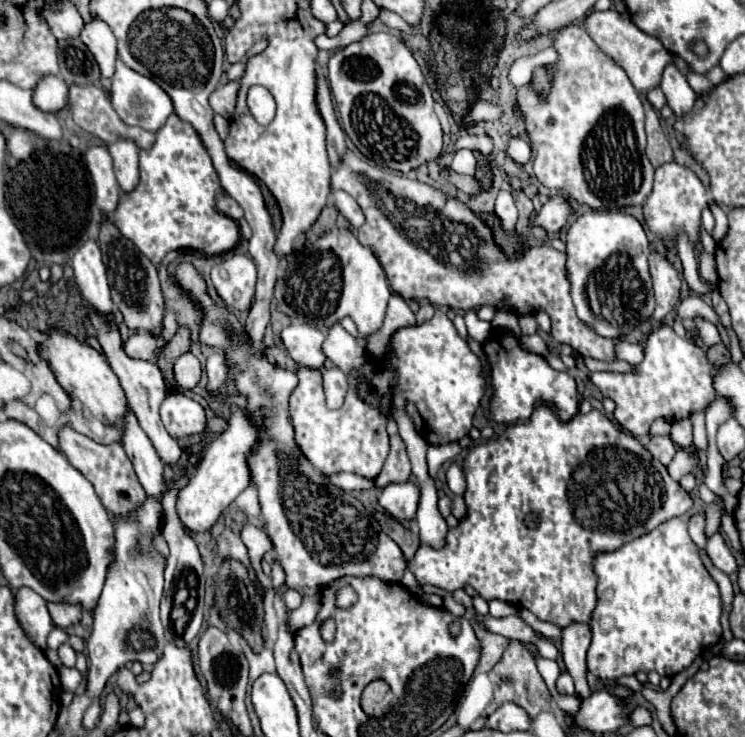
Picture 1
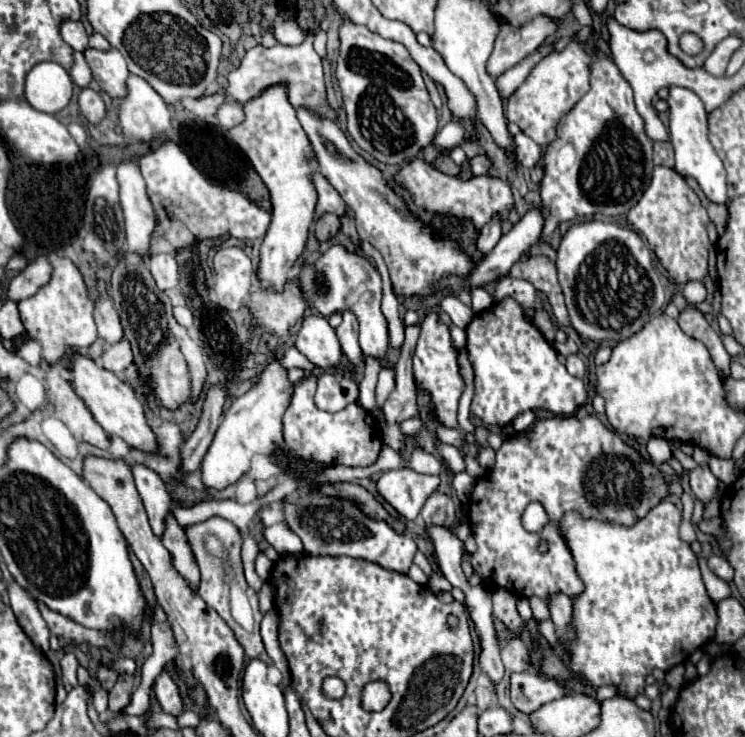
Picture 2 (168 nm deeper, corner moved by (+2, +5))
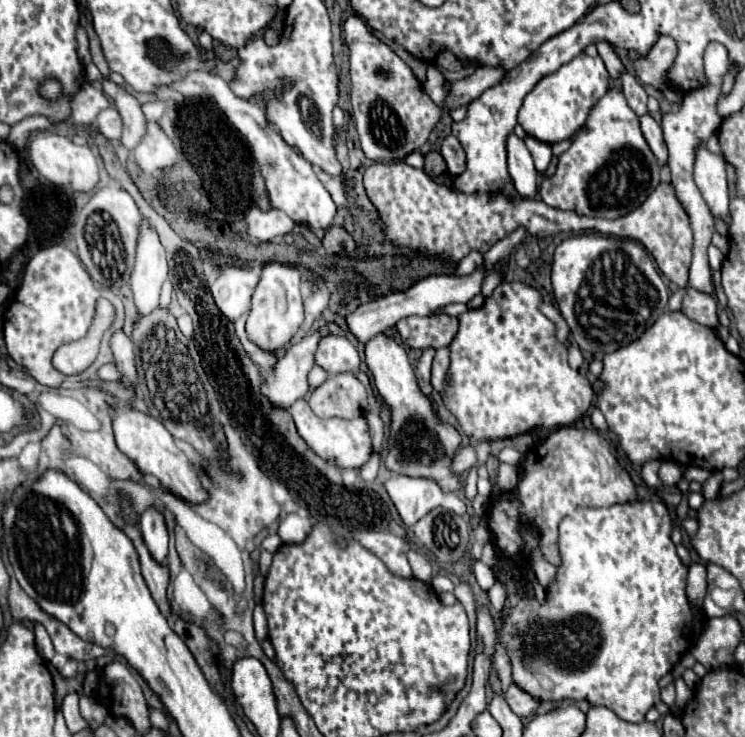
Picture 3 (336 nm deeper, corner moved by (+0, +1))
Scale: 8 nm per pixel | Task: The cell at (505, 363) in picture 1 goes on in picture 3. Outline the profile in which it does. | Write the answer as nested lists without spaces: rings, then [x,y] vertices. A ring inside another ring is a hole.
[[[504,281],[480,309],[458,317],[460,327],[450,343],[452,385],[446,387],[444,405],[468,437],[492,441],[540,425],[572,425],[592,405],[592,385],[570,369],[568,351],[558,343],[554,323],[540,313],[540,301],[534,287]]]

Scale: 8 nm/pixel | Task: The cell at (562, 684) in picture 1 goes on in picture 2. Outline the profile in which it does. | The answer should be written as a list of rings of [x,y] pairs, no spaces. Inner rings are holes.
[[[530,671],[514,673],[510,677],[512,703],[514,703],[514,707],[518,711],[522,711],[526,715],[536,711],[544,703],[560,699],[560,697],[564,697],[568,693],[570,693],[570,689],[566,685],[562,685],[560,681],[534,675]]]

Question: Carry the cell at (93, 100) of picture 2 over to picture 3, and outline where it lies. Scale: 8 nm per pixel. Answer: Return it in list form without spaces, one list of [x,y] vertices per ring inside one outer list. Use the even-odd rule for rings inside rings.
[[[114,107],[102,109],[94,121],[94,125],[98,127],[98,131],[106,137],[106,139],[120,139],[122,133],[122,123],[118,119],[118,111]]]

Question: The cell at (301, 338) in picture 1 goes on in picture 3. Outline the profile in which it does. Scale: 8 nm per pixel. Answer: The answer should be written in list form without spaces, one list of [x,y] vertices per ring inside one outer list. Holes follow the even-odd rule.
[[[326,333],[322,335],[316,349],[316,365],[332,375],[352,373],[352,371],[358,371],[360,357],[356,347],[346,337]]]

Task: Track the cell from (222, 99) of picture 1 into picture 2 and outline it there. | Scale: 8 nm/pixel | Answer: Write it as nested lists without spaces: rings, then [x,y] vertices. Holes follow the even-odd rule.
[[[306,37],[304,43],[300,43],[296,47],[284,47],[284,45],[262,47],[262,45],[256,45],[254,49],[250,49],[244,55],[240,67],[236,67],[228,75],[228,85],[224,87],[224,91],[220,91],[220,95],[202,97],[202,99],[183,98],[181,103],[184,109],[194,113],[196,117],[210,119],[216,115],[218,105],[228,103],[228,101],[236,101],[236,103],[244,105],[244,103],[260,97],[268,87],[274,87],[274,85],[286,85],[288,101],[292,107],[312,107],[312,111],[316,111],[318,115],[324,115],[328,119],[336,119],[336,113],[326,103],[322,59],[318,57],[318,53],[312,47],[312,37]]]

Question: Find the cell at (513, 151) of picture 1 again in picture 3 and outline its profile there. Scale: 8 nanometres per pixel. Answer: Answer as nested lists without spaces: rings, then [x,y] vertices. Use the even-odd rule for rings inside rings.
[[[524,137],[524,143],[526,143],[528,151],[530,151],[532,157],[534,157],[536,169],[538,169],[540,173],[544,173],[546,167],[548,167],[548,163],[550,163],[550,159],[552,159],[552,149],[550,149],[550,145],[548,145],[548,143],[542,143],[542,141],[534,139],[534,137]]]

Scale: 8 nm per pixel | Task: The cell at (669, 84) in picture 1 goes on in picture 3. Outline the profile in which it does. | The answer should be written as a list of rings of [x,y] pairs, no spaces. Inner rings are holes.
[[[698,145],[694,159],[694,181],[714,217],[728,217],[728,179],[726,161],[706,145]]]

